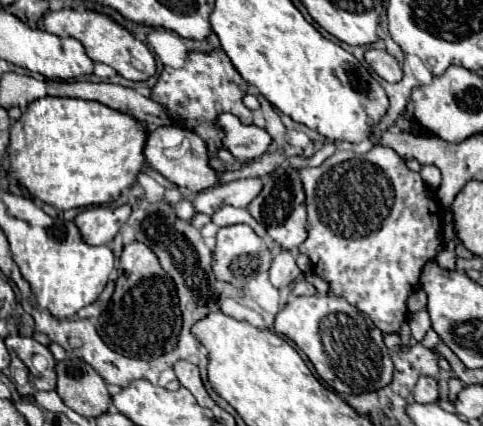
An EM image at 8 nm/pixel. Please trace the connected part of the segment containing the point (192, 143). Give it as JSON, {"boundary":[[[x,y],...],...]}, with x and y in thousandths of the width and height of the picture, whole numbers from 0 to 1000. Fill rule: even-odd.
{"boundary":[[[379,298],[313,303],[300,340],[300,373],[321,401],[329,401],[337,415],[346,415],[354,430],[362,430],[375,444],[387,439],[412,453],[453,430],[453,406],[437,392],[437,364],[429,364],[429,345],[420,345],[420,326],[412,326],[412,317]]]}

